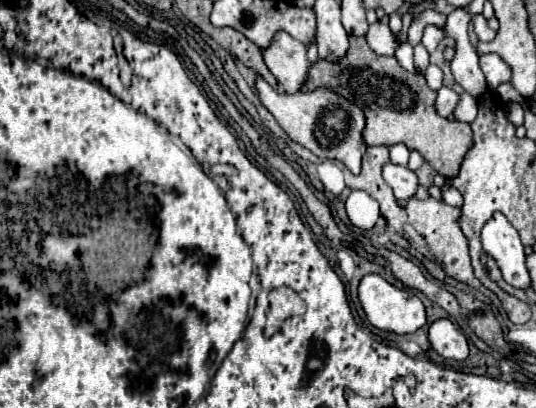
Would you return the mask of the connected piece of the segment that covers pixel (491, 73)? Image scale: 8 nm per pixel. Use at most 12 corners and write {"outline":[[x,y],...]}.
{"outline":[[494,53],[480,57],[490,89],[510,81],[510,67]]}

